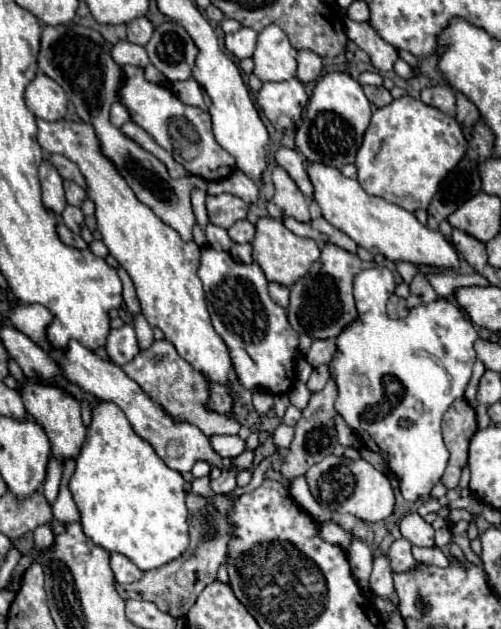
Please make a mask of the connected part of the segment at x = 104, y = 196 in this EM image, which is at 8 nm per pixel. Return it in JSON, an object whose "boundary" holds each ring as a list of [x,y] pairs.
{"boundary":[[[38,118],[38,144],[42,150],[62,154],[78,164],[86,180],[86,194],[96,206],[94,216],[102,242],[130,274],[148,324],[152,328],[158,326],[164,332],[164,338],[174,344],[176,352],[206,378],[222,384],[230,382],[230,354],[224,340],[210,324],[202,282],[196,276],[200,262],[200,248],[196,242],[182,242],[174,228],[166,226],[146,204],[138,202],[114,162],[102,154],[100,140],[92,124],[80,120],[46,122]]]}

